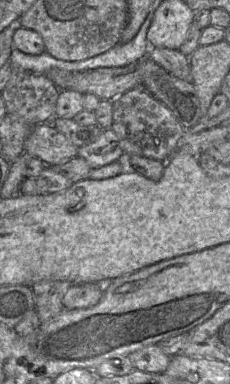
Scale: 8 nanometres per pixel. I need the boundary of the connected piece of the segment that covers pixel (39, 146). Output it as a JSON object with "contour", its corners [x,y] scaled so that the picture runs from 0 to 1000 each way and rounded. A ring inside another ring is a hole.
{"contour":[[[222,318],[152,326],[104,385],[113,398],[174,411],[200,432],[283,424],[339,404],[339,383]]]}

